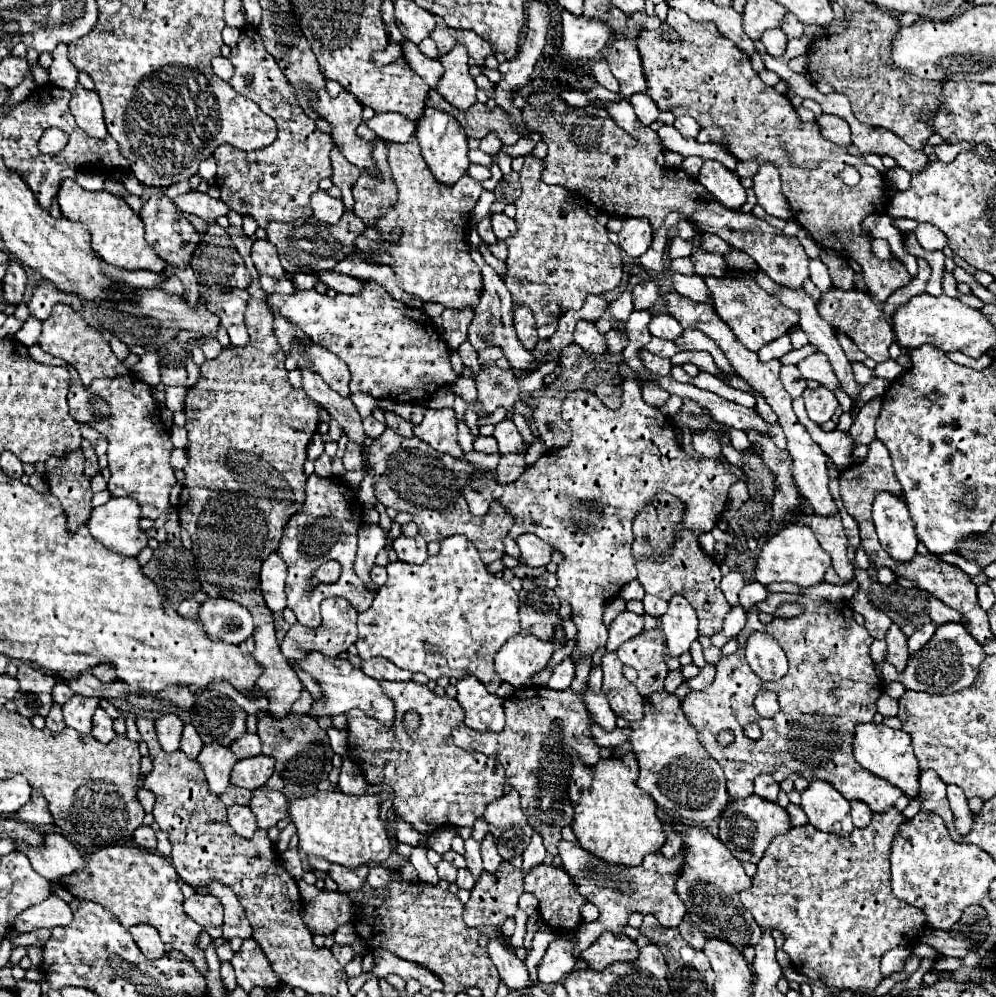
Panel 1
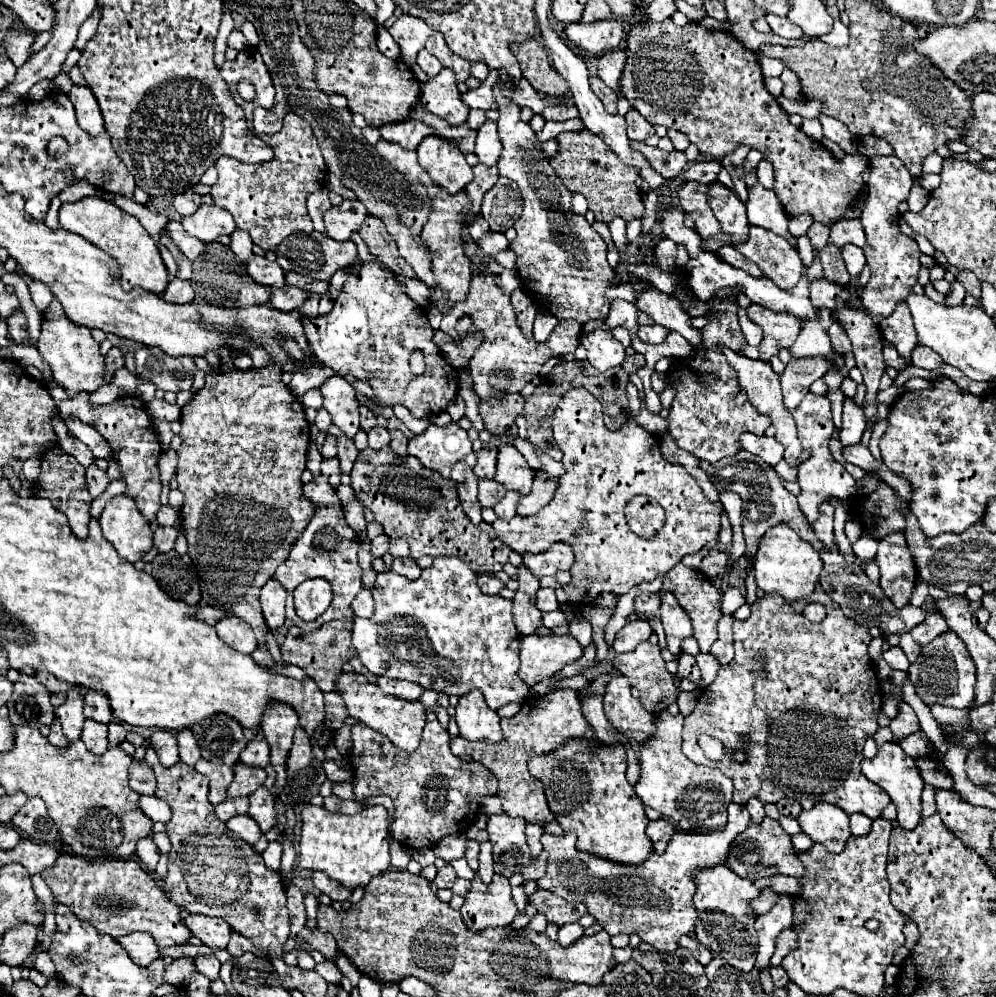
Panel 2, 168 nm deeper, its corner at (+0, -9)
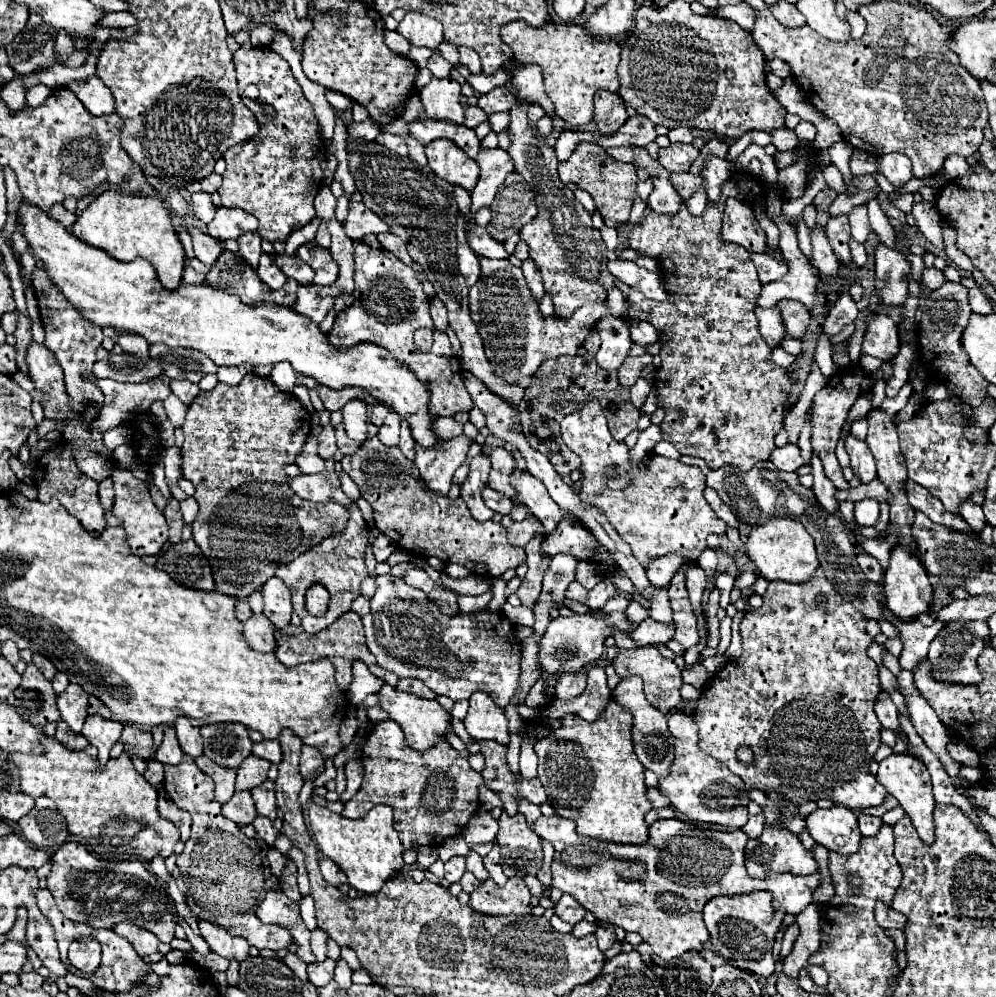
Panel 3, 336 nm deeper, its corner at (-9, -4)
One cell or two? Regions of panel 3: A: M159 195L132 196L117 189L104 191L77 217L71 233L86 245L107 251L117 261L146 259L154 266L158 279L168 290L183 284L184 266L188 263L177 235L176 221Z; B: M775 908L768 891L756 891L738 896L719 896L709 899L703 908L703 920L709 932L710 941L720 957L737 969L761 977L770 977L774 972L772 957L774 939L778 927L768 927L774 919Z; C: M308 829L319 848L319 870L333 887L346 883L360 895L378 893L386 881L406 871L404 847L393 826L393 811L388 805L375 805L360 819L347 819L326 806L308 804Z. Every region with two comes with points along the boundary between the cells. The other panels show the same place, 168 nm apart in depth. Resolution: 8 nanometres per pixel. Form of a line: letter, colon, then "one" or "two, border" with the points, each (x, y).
A: one
B: one
C: two, border (320, 857), (325, 856), (329, 858), (345, 875), (347, 882)

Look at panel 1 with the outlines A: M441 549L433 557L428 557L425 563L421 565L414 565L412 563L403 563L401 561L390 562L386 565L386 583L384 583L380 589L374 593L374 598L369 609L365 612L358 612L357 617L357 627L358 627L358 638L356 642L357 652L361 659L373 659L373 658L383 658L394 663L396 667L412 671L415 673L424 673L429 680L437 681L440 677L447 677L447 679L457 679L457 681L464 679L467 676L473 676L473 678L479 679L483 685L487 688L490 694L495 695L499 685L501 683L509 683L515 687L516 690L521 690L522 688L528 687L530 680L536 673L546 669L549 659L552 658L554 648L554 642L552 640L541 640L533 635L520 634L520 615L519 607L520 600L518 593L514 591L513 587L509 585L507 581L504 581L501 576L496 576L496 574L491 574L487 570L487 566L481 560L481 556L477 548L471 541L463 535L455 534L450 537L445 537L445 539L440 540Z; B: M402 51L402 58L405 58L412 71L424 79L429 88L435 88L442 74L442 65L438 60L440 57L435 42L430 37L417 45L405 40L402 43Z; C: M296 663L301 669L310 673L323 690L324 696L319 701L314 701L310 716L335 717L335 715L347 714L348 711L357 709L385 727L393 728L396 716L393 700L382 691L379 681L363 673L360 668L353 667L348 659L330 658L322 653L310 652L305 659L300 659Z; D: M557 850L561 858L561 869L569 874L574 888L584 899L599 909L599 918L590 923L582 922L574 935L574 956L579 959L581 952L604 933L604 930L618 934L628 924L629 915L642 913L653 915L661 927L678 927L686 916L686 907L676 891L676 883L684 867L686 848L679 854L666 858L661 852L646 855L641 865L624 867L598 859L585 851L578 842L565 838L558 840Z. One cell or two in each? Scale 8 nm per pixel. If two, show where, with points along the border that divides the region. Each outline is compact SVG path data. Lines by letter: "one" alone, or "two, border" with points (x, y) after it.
A: two, border (519, 634), (511, 636), (493, 657), (494, 671), (503, 682)
B: two, border (417, 45), (416, 47), (423, 54), (437, 59)
C: one
D: one

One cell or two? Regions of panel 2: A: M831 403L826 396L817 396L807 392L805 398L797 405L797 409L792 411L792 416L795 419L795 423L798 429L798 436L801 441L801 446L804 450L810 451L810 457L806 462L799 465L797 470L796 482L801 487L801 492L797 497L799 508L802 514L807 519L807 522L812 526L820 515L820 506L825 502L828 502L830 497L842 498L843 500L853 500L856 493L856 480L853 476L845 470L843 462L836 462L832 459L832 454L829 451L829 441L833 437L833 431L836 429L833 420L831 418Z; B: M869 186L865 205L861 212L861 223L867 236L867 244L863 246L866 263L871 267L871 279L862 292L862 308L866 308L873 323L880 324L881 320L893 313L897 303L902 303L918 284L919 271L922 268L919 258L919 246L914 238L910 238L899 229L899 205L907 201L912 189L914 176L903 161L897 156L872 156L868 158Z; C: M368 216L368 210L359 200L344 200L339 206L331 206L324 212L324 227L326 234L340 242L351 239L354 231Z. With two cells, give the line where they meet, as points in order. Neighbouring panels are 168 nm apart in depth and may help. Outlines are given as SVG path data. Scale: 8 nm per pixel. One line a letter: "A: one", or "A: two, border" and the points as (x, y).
A: one
B: one
C: one

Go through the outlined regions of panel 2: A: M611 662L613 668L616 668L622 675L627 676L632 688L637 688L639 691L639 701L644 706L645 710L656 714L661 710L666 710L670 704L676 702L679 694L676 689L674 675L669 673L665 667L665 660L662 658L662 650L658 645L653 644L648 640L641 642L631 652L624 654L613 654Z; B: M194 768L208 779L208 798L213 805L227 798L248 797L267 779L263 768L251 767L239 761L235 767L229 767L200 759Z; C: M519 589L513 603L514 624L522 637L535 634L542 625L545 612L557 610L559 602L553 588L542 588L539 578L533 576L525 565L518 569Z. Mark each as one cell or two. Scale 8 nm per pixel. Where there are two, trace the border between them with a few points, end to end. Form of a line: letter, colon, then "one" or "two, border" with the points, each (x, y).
A: one
B: two, border (234, 767), (233, 777), (225, 792), (227, 797)
C: two, border (540, 587), (535, 592), (535, 604), (544, 612)

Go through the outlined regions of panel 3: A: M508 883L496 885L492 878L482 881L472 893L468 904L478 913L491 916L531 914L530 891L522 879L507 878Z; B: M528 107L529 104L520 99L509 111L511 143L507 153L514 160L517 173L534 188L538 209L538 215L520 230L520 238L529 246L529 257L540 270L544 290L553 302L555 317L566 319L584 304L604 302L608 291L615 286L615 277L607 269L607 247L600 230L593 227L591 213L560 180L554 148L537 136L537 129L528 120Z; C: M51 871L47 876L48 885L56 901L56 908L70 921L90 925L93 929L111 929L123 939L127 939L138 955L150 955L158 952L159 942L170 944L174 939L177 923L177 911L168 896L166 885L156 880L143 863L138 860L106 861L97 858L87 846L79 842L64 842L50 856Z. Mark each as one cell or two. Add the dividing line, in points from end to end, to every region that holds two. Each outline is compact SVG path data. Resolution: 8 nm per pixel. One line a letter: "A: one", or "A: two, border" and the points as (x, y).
A: one
B: one
C: two, border (111, 929), (119, 921), (133, 922), (149, 930), (159, 941)

